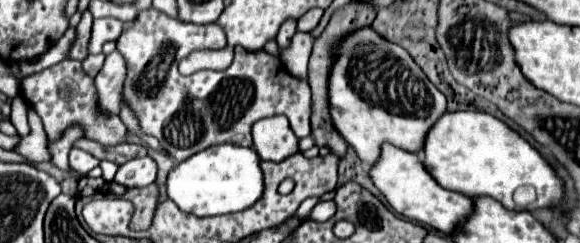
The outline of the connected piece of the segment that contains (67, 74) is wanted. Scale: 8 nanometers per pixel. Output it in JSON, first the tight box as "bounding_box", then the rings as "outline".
{"bounding_box":[21,60,127,146],"outline":[[[63,60],[51,68],[45,68],[39,74],[23,78],[21,96],[41,116],[49,140],[57,140],[69,124],[83,124],[85,136],[103,142],[105,146],[119,144],[127,136],[127,126],[121,122],[119,116],[113,116],[111,120],[101,120],[101,116],[97,116],[97,96],[93,96],[93,78],[83,72],[79,60]]]}

